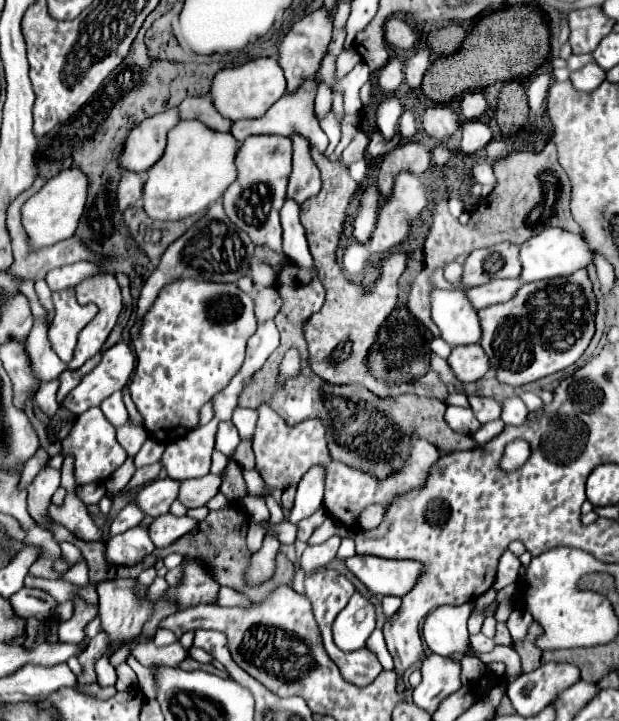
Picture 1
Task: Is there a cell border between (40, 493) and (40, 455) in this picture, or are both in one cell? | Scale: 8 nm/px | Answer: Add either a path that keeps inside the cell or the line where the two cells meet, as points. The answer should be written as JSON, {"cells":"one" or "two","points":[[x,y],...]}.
{"cells":"two","points":[[26,490],[32,484],[32,481],[34,481],[35,476],[39,474],[39,472],[43,469],[43,466],[45,466],[45,464],[47,463]]}

